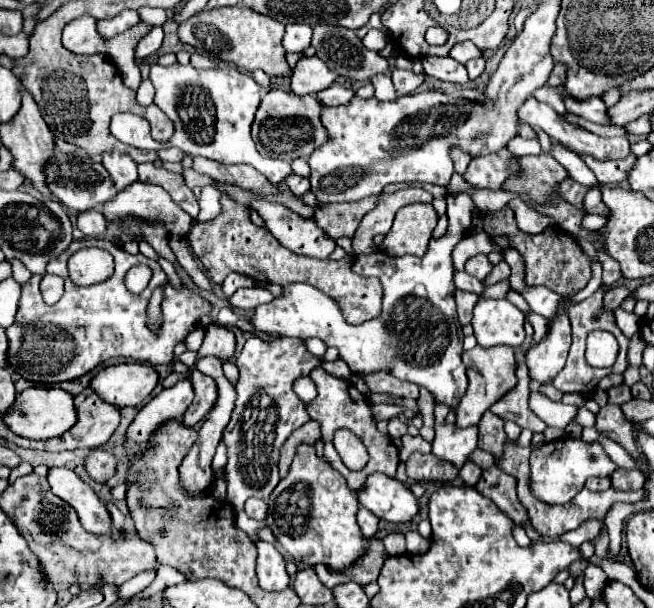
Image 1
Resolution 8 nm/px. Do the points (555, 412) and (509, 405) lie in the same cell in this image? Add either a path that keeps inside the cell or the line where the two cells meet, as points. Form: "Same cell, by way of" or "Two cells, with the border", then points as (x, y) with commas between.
Two cells, with the border (533, 388), (532, 393), (529, 397), (530, 410), (533, 411), (533, 413), (537, 415), (539, 419), (542, 419), (548, 426)

